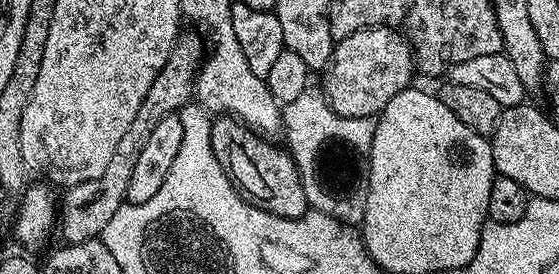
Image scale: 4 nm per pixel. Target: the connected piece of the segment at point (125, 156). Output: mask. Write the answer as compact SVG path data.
M187 33L180 34L176 39L169 61L165 61L165 69L161 69L161 73L153 77L153 85L149 85L149 93L145 93L145 101L141 101L141 109L137 109L129 129L117 144L105 173L101 173L101 177L93 177L93 181L85 181L76 187L66 188L64 195L67 196L61 199L61 206L57 211L57 231L58 234L63 234L64 244L84 243L90 239L100 238L105 225L109 225L113 213L117 213L117 209L121 209L127 202L129 180L139 160L141 148L149 142L153 128L162 119L178 113L185 104L192 102L195 78L198 77L205 58L205 43L202 38L200 39Z

